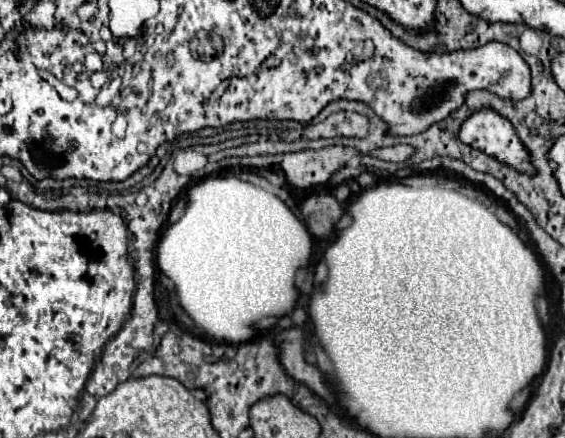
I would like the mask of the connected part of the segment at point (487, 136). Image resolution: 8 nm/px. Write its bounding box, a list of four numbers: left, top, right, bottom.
[459,109,533,173]

